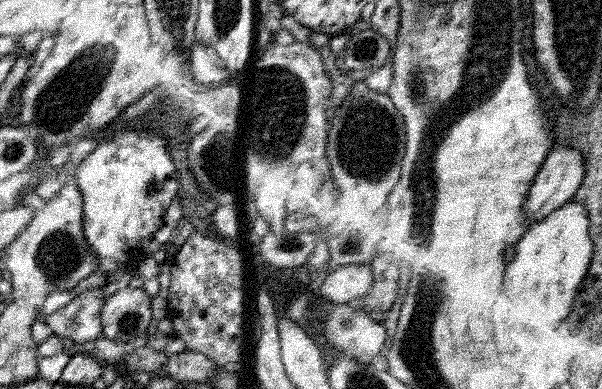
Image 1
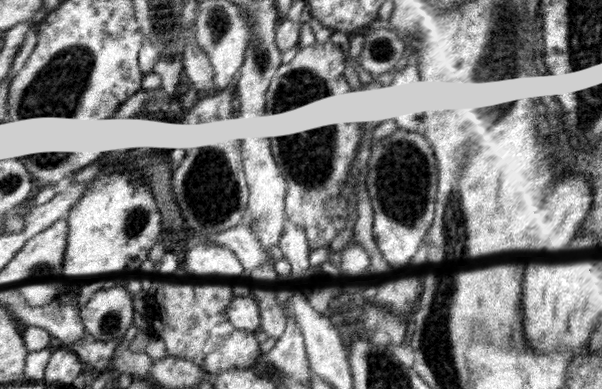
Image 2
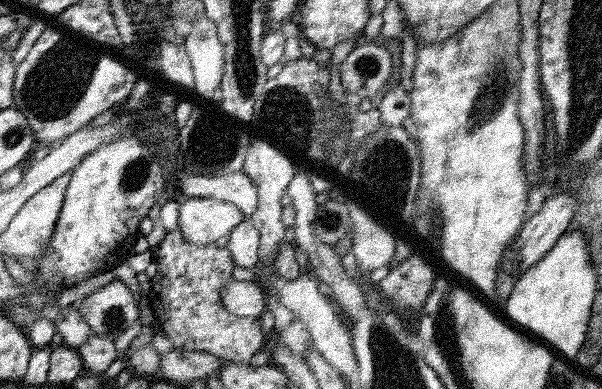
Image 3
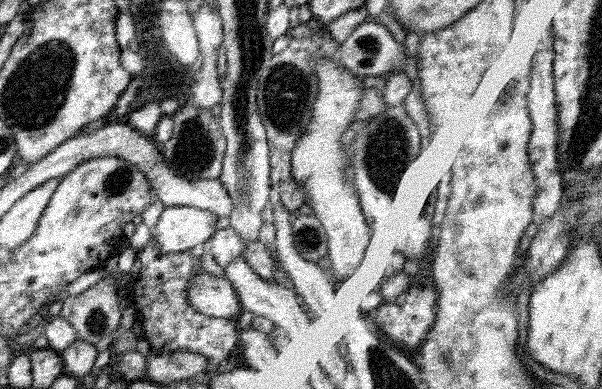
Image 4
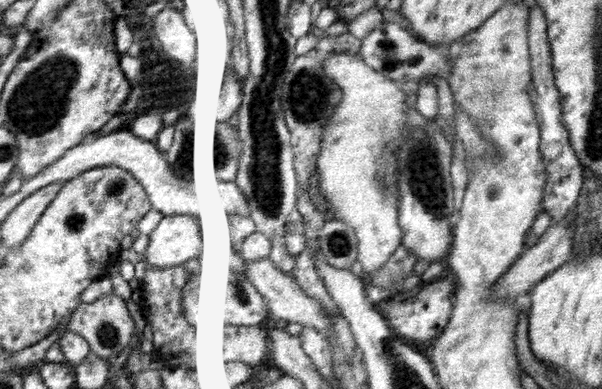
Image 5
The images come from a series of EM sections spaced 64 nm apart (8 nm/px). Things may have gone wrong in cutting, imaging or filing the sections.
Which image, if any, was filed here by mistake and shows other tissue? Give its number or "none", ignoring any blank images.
none

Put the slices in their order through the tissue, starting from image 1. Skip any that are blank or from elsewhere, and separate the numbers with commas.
1, 2, 3, 4, 5

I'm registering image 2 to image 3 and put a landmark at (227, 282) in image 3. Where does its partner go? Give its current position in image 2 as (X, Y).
(223, 292)

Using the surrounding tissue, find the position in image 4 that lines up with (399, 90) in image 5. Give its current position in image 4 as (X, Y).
(371, 85)

